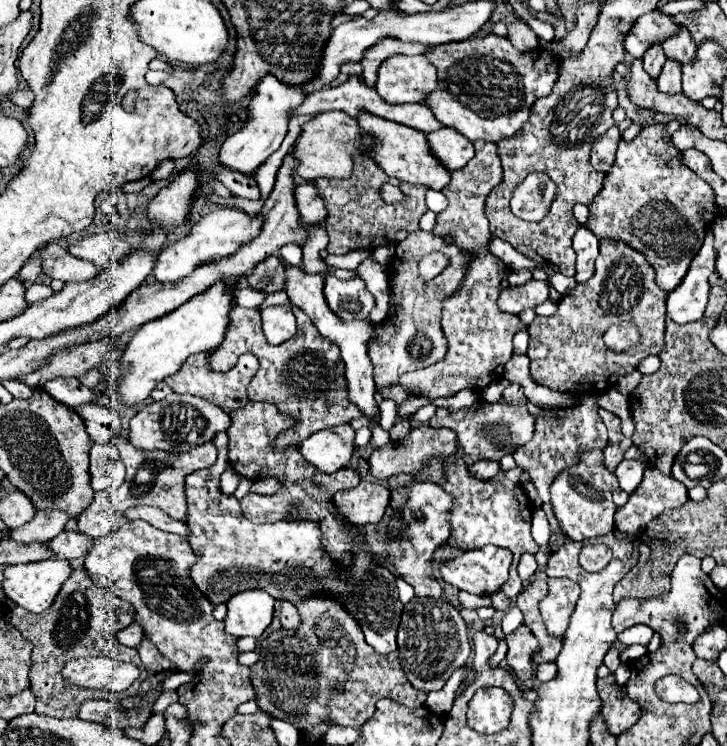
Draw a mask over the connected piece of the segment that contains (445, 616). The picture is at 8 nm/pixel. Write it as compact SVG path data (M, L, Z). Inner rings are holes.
M414 597L410 603L404 605L402 623L398 629L398 653L402 669L416 689L422 689L426 693L438 691L444 687L452 671L468 661L468 625L462 619L460 611L444 599Z

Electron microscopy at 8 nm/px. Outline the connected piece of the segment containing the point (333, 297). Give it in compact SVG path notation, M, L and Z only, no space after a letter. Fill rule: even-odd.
M326 275L324 295L330 309L344 321L366 319L376 305L372 293L366 289L360 277L352 277L344 281L334 275Z

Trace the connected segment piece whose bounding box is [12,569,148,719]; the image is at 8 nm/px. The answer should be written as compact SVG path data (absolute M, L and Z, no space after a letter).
M74 569L70 579L64 583L62 591L58 593L52 607L40 615L30 613L22 607L16 607L12 611L12 625L32 641L32 669L30 669L30 687L36 693L36 713L44 713L50 717L60 719L74 719L80 705L88 699L96 699L98 693L72 687L62 675L60 669L78 657L84 655L104 655L104 657L116 657L122 661L132 661L140 667L140 677L132 685L132 695L136 695L140 683L148 677L148 671L144 669L144 663L140 661L140 655L134 647L124 647L118 641L118 631L128 627L132 617L132 605L118 599L114 593L98 587L88 577L86 569Z

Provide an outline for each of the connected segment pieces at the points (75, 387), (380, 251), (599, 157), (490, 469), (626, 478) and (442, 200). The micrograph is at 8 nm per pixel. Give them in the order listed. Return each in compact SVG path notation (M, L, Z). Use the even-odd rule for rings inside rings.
M56 377L44 385L44 389L62 405L76 409L84 403L92 403L96 399L96 391L82 385L78 379L66 379L66 377Z
M388 245L388 247L378 247L372 257L380 263L380 265L390 265L392 257L394 257L394 245Z
M614 125L610 127L602 137L598 137L592 145L592 167L608 173L608 169L612 169L612 161L616 159L616 149L620 143L622 135L620 129Z
M476 461L474 465L468 467L470 475L480 479L480 481L490 481L494 479L496 475L500 475L500 463L496 461Z
M622 461L614 471L620 489L624 489L626 493L634 493L636 485L640 485L640 481L644 479L644 469L646 465L642 461Z
M430 189L430 191L426 193L426 205L428 205L430 211L440 213L440 211L444 211L444 209L448 207L448 197L446 197L442 191Z

